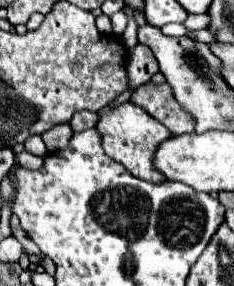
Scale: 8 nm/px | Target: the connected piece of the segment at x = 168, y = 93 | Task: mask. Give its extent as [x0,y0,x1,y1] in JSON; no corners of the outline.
[130,83,194,135]

